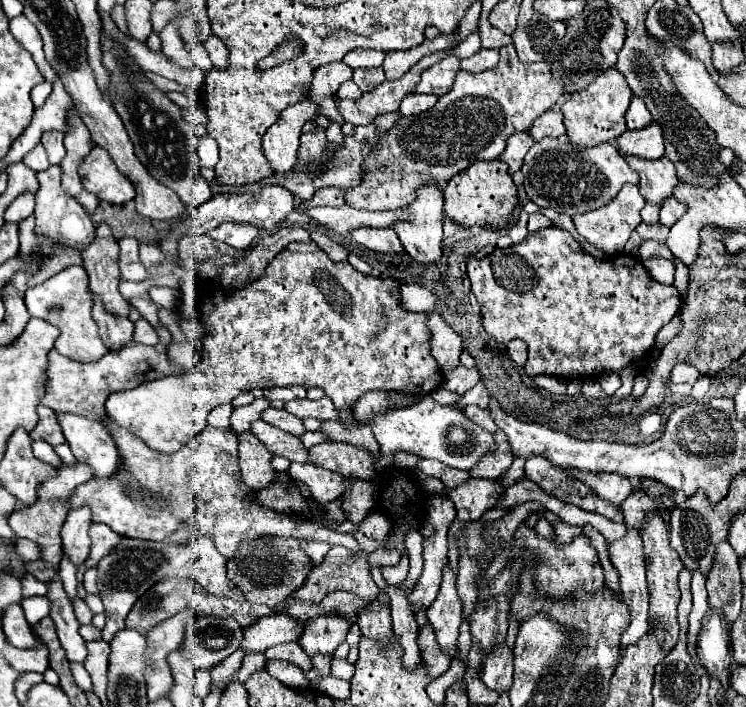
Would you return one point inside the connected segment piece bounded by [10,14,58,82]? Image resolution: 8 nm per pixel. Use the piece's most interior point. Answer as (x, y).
(24, 31)

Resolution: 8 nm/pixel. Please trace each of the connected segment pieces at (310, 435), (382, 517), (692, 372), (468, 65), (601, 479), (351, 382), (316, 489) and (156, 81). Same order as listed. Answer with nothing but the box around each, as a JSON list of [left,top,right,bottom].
[[300,430,326,448],[358,512,390,540],[671,364,702,385],[462,48,498,74],[568,470,634,504],[108,240,442,454],[288,464,346,504],[148,74,184,92]]

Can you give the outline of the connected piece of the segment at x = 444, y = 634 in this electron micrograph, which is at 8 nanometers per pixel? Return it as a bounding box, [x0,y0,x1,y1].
[426,568,462,658]

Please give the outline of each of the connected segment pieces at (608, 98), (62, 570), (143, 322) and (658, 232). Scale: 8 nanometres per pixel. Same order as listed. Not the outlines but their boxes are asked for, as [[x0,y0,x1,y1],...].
[[562,68,632,146],[59,556,78,601],[134,318,158,344],[636,222,668,242]]

